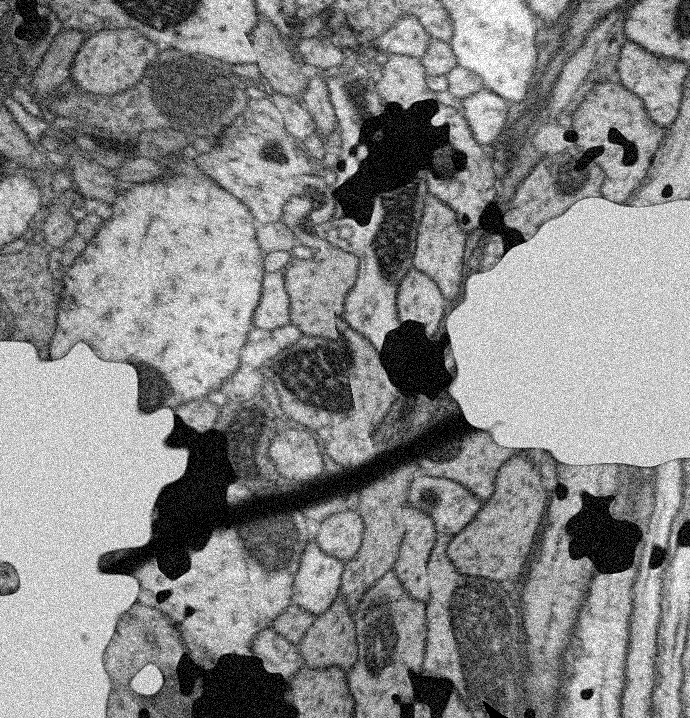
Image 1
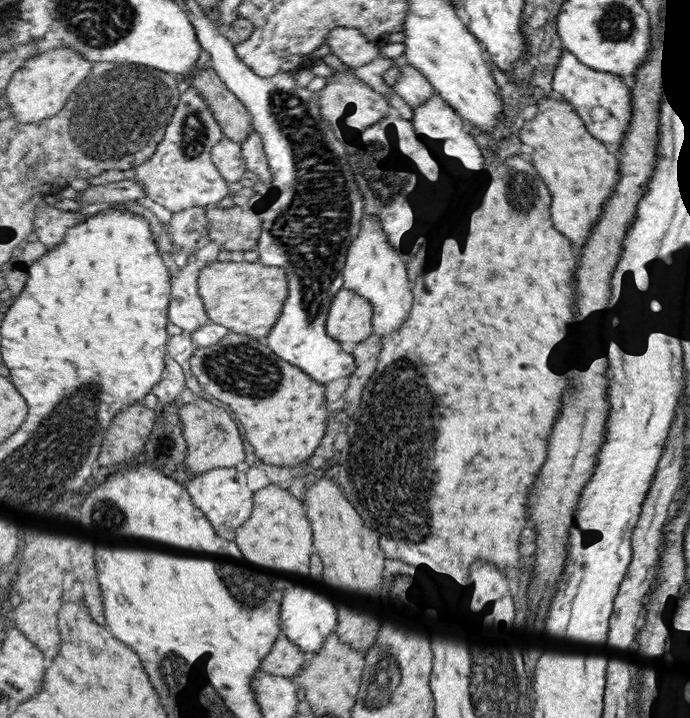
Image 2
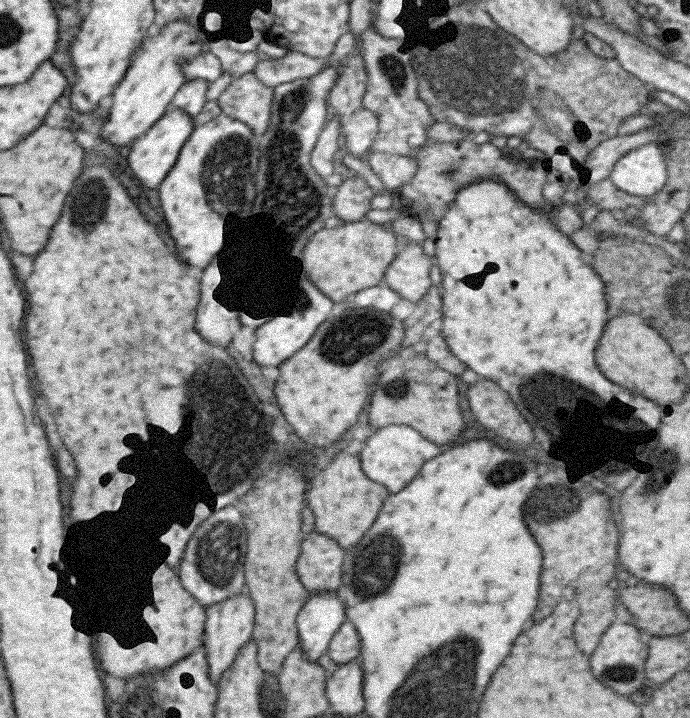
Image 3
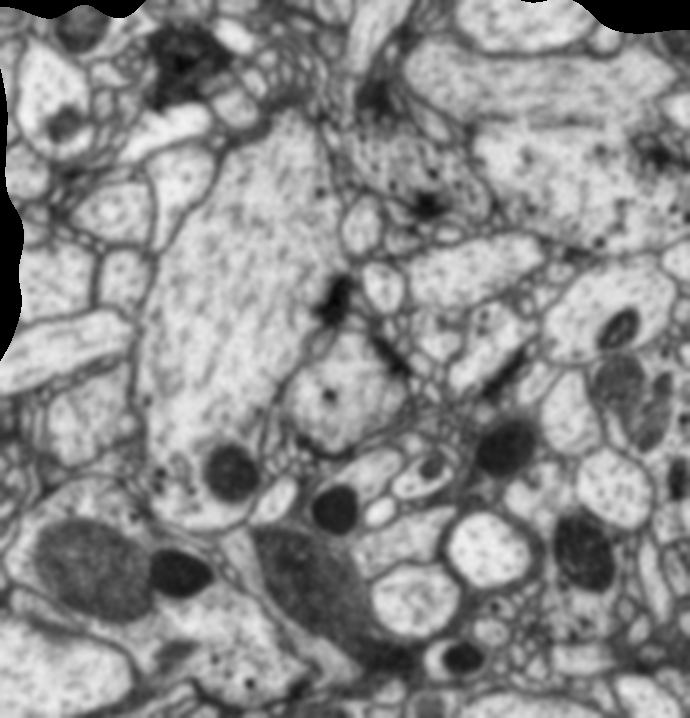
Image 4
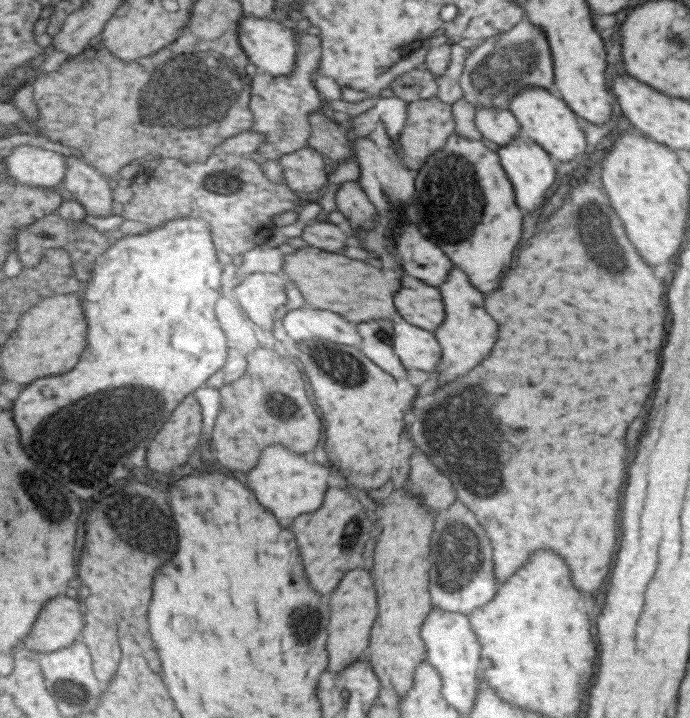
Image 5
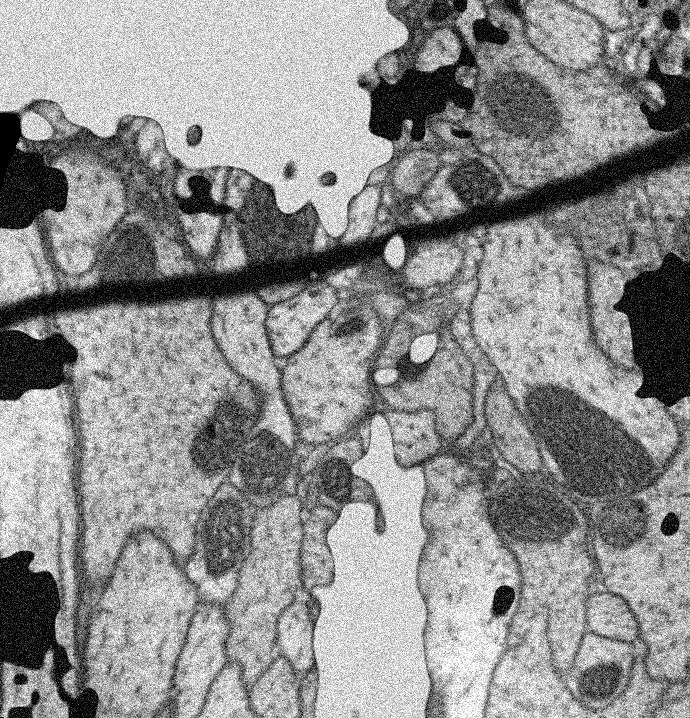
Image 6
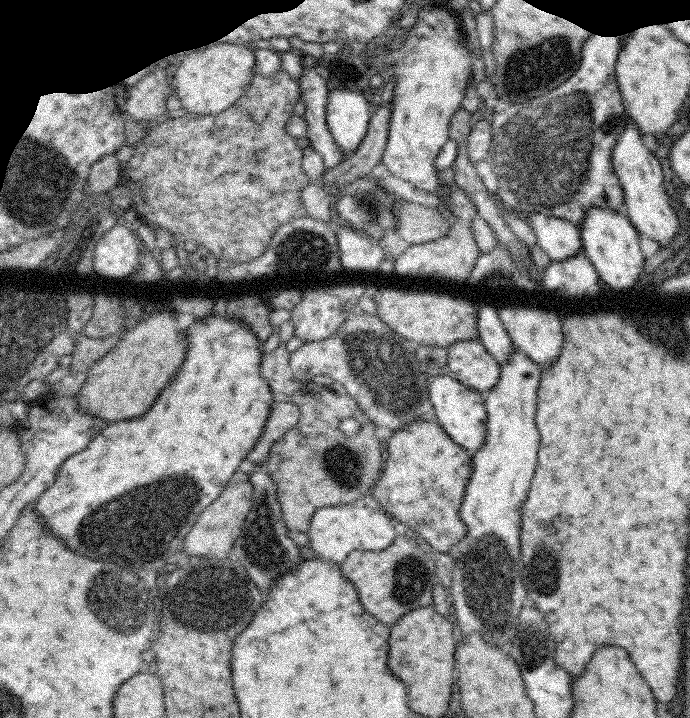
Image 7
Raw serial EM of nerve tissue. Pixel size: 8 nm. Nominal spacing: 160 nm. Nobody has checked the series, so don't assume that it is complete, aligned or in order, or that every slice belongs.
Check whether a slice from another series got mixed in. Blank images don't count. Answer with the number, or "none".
4

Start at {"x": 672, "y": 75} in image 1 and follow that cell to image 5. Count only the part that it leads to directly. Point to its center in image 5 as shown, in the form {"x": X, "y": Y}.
{"x": 672, "y": 122}

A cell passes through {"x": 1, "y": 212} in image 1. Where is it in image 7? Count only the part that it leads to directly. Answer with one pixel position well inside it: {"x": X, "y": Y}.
{"x": 119, "y": 254}

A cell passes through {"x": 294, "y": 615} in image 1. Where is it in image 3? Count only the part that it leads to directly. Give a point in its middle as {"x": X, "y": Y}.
{"x": 344, "y": 647}

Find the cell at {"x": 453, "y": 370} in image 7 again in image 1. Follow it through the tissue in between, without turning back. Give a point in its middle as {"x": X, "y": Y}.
{"x": 419, "y": 303}

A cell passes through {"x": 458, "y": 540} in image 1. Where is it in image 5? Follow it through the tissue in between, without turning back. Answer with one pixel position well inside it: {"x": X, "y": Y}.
{"x": 537, "y": 652}

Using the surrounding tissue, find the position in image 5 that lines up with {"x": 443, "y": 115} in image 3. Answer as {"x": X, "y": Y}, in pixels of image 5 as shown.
{"x": 216, "y": 136}

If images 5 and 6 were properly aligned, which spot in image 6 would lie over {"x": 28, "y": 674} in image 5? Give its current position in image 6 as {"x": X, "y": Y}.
{"x": 648, "y": 663}

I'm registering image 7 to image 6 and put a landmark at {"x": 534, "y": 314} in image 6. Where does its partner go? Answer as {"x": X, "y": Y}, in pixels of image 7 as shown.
{"x": 210, "y": 402}

